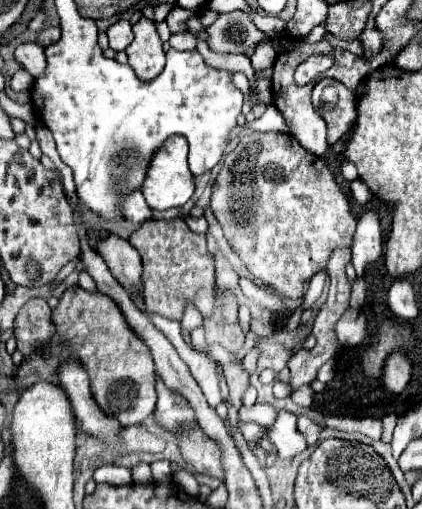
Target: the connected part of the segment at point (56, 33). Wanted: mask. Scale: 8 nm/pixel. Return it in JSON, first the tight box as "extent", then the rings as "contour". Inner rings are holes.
{"extent":[36,26,60,48],"contour":[[[56,26],[56,28],[46,28],[46,30],[42,30],[42,32],[38,34],[38,40],[36,40],[36,42],[46,48],[46,46],[50,46],[50,42],[56,42],[58,38],[60,38],[60,28]]]}

